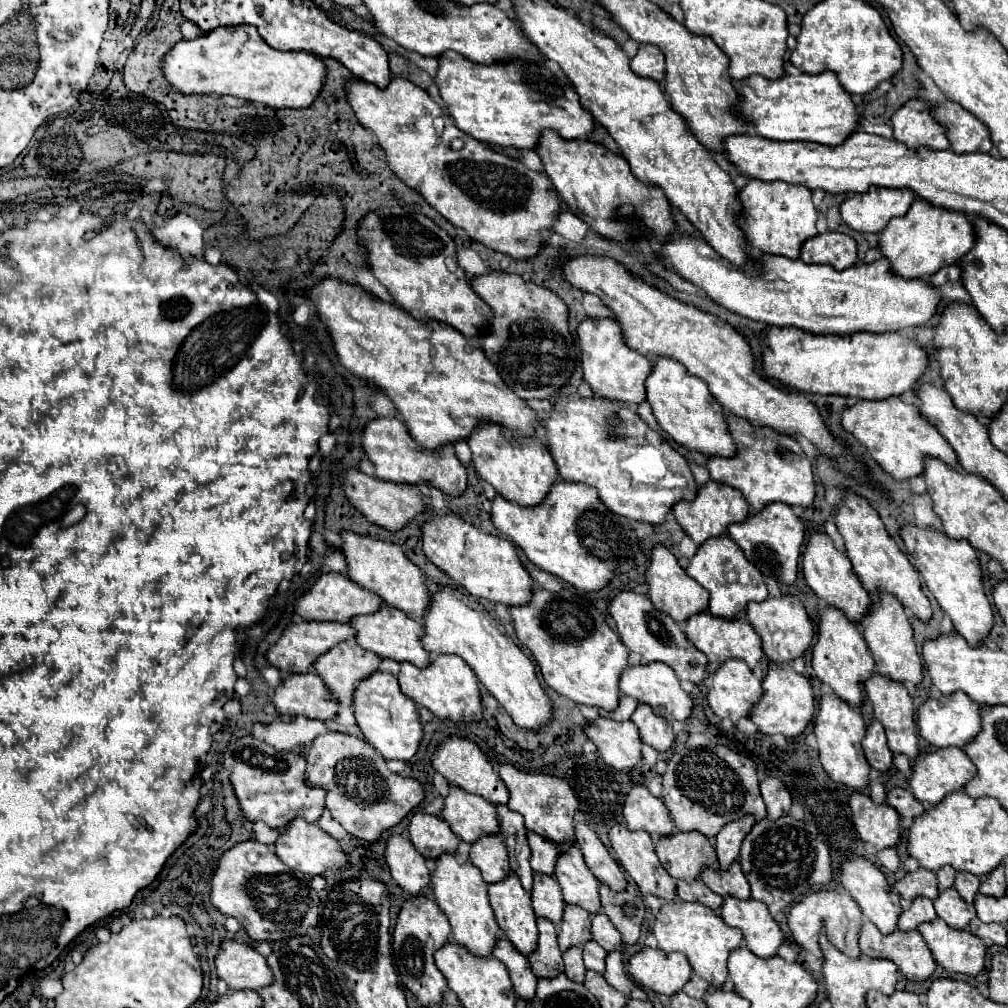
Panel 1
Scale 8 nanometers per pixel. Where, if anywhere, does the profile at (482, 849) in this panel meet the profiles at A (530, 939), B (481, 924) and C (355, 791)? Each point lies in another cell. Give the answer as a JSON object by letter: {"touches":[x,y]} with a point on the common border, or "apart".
{"A":{"touches":[501,879]},"B":{"touches":[479,870]},"C":"apart"}

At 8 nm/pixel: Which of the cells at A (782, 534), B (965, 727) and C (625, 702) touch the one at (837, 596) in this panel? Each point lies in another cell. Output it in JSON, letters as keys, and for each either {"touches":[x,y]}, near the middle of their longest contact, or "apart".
{"A":{"touches":[802,547]},"B":"apart","C":"apart"}

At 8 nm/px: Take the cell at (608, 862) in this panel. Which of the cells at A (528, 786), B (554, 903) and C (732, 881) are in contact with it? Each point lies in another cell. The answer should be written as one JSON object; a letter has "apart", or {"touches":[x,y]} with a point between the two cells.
{"A":{"touches":[574,831]},"B":"apart","C":"apart"}

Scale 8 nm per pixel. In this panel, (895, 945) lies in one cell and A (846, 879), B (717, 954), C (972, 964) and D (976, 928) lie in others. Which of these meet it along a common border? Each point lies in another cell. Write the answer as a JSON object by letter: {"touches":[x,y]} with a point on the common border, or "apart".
{"A":{"touches":[878,928]},"B":"apart","C":{"touches":[927,946]},"D":"apart"}

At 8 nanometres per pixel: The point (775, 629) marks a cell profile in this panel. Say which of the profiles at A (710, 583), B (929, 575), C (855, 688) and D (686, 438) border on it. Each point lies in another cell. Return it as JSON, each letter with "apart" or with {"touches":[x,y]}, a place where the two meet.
{"A":{"touches":[752,602]},"B":"apart","C":{"touches":[815,633]},"D":"apart"}

